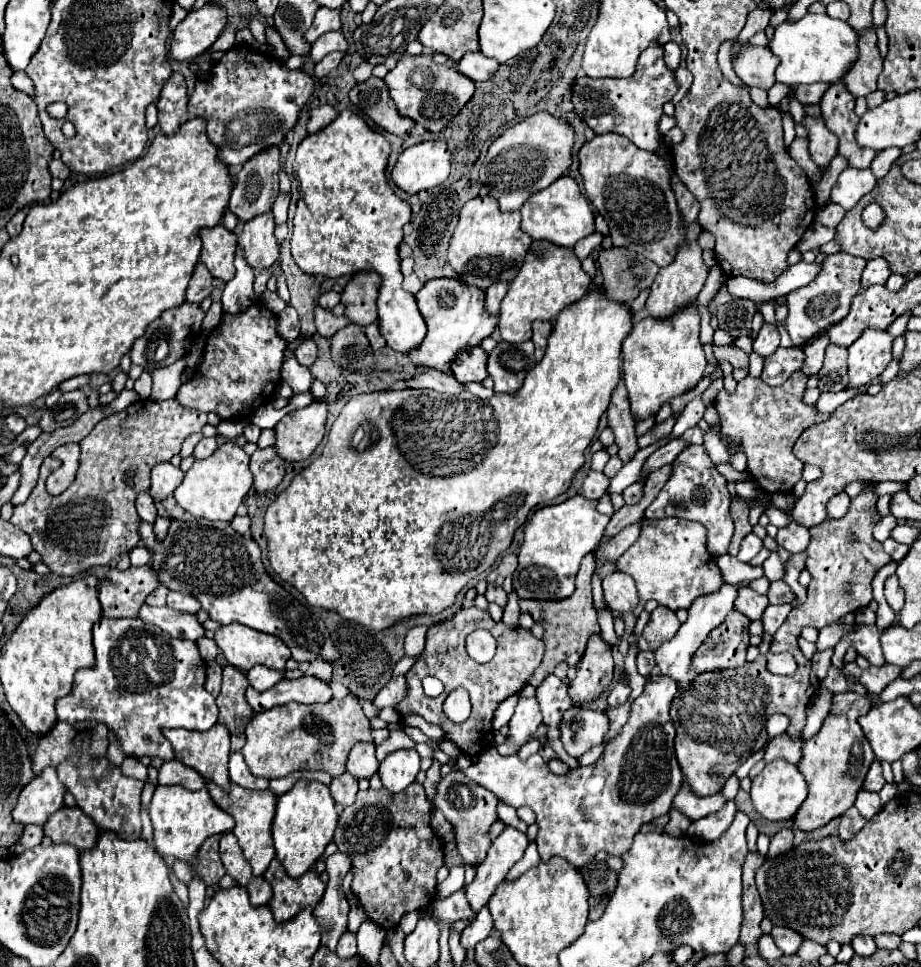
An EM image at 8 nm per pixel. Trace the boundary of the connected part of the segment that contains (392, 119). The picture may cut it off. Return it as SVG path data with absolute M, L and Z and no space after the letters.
M371 77L363 83L357 83L351 89L349 97L355 107L359 107L379 127L383 127L385 131L389 131L393 135L405 137L411 131L411 127L415 125L413 119L399 115L393 99L389 97L389 89L383 79Z

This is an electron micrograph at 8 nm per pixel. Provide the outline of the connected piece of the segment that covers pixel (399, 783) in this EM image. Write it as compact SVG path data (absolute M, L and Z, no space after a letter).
M399 749L389 753L379 765L379 777L383 787L399 793L411 785L419 773L419 755L415 749Z

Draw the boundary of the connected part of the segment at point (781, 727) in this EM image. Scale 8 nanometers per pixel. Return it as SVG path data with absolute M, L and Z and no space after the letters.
M775 714L769 719L767 719L767 723L765 727L767 727L768 733L768 742L775 736L784 733L789 725L789 721L785 719L785 715Z

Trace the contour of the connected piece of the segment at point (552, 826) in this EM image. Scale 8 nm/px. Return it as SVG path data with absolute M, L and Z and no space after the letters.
M651 675L631 707L629 721L605 747L601 759L567 775L553 775L541 755L521 761L517 755L501 757L495 747L485 749L475 765L461 771L477 785L495 793L505 805L527 805L537 813L539 833L535 843L541 861L547 863L555 855L573 867L583 867L597 851L621 857L631 849L633 837L643 823L669 813L669 803L683 783L683 773L673 749L675 727L669 717L677 689L677 679Z

